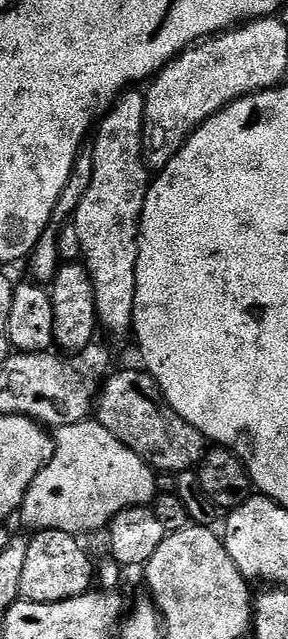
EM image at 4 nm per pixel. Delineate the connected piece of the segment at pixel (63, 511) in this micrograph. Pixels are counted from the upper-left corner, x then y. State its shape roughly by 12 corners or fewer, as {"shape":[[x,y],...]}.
{"shape":[[95,421],[57,427],[18,512],[103,532],[157,472]]}

